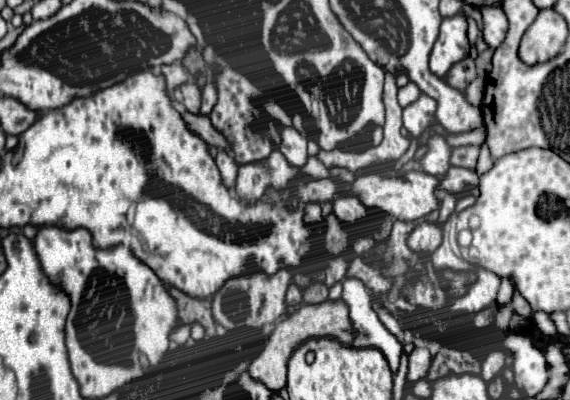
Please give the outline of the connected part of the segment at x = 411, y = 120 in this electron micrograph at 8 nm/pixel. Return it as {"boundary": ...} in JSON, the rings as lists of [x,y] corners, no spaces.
{"boundary":[[[421,94],[413,104],[403,110],[403,126],[411,136],[421,136],[435,122],[437,102],[427,94]]]}

